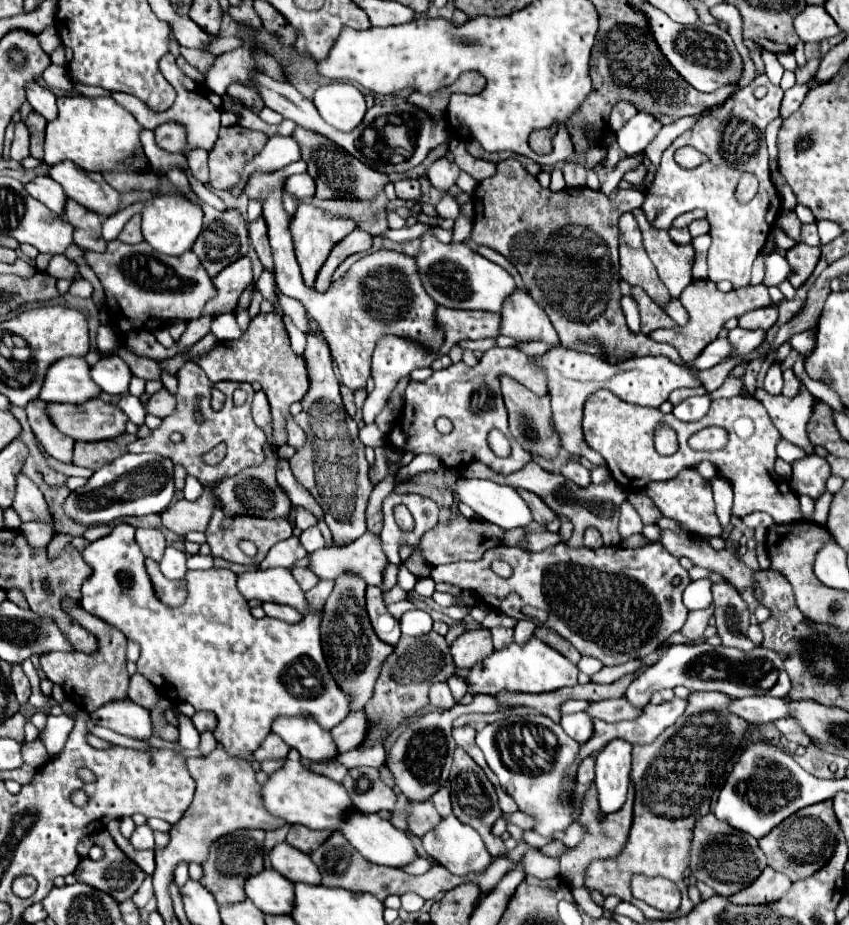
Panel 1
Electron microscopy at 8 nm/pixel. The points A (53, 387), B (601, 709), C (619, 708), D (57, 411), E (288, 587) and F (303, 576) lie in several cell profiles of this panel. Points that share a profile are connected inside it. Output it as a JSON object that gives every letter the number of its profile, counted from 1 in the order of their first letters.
{"A":1,"B":2,"C":2,"D":3,"E":4,"F":5}

